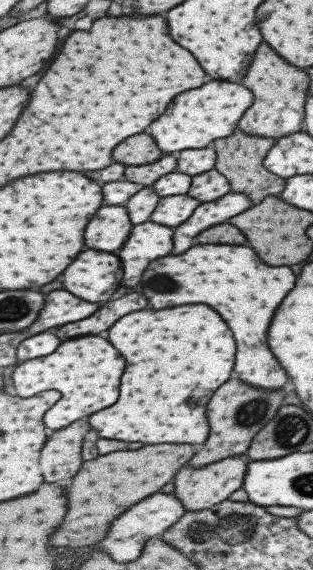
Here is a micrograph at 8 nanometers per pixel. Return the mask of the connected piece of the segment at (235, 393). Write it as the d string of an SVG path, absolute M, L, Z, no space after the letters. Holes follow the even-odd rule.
M228 379L226 383L222 383L222 387L218 387L212 395L212 399L206 405L206 419L208 419L208 427L212 433L208 433L208 439L202 443L202 447L198 449L198 453L190 459L190 467L202 467L208 463L214 463L218 459L230 457L230 455L244 456L244 451L248 449L252 438L256 431L260 431L278 411L281 406L284 393L282 391L266 391L266 389L258 389L258 387L250 387L240 383L238 379ZM228 435L238 439L238 441L228 441Z

